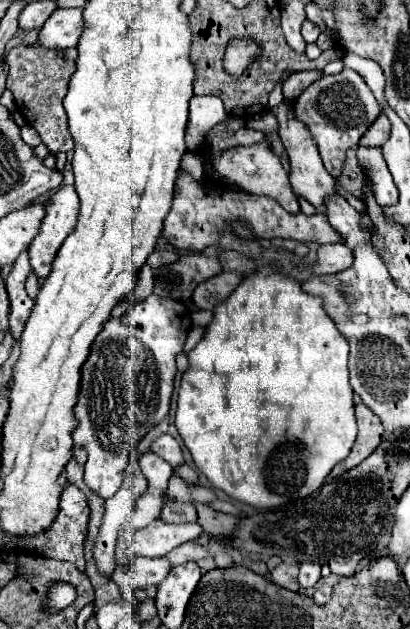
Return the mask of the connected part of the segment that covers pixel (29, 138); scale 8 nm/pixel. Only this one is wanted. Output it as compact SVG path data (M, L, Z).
M30 124L21 127L21 137L24 142L33 148L42 143L38 132Z

